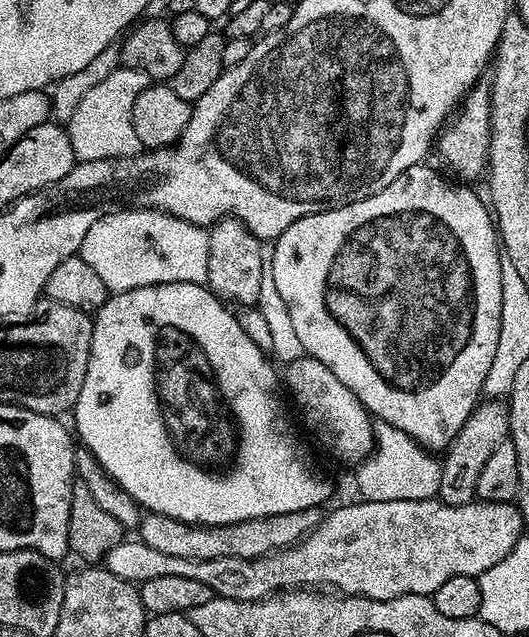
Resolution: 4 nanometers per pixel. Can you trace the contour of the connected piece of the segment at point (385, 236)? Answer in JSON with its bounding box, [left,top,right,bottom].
[272,163,501,450]

